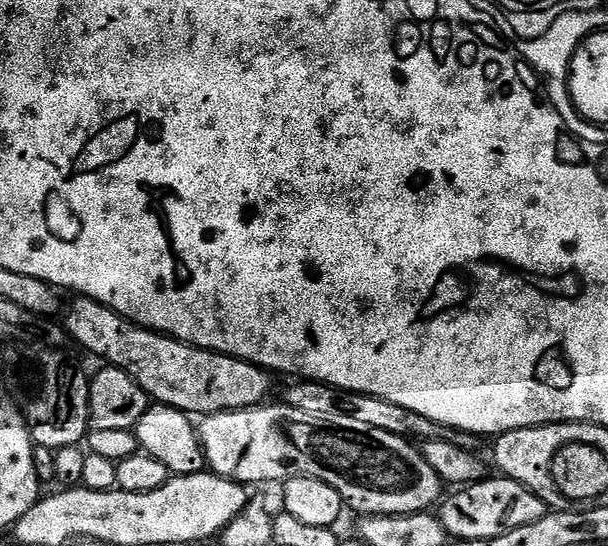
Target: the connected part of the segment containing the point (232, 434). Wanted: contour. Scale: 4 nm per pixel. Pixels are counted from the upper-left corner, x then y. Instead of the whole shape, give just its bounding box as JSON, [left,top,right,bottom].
[198,403,444,517]

